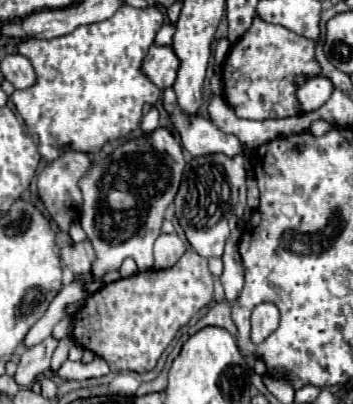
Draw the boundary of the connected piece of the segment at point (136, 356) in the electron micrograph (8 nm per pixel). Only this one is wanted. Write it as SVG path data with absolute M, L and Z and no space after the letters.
M186 250L184 256L170 268L164 270L146 270L138 272L130 278L120 278L116 282L104 284L100 290L88 294L84 306L72 316L72 340L80 344L84 350L92 350L96 356L104 358L112 372L132 370L132 372L148 372L156 366L158 358L172 342L174 334L188 324L188 320L208 302L212 300L212 274L208 270L208 260L196 254L194 250Z

